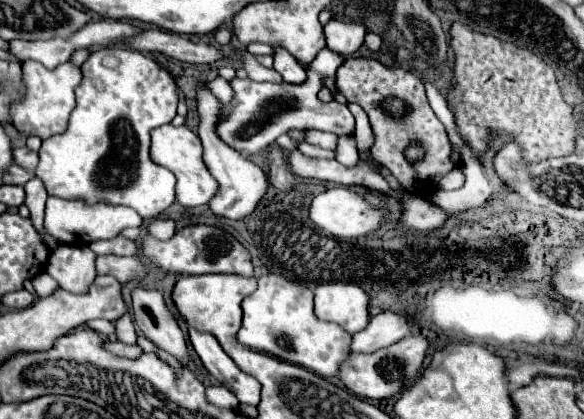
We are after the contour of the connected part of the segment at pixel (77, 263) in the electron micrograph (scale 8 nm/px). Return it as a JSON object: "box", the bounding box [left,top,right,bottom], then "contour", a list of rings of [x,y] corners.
{"box":[45,246,97,294],"contour":[[[57,246],[51,252],[45,272],[49,272],[63,290],[81,294],[97,276],[95,258],[89,246]]]}

